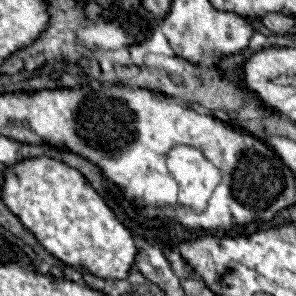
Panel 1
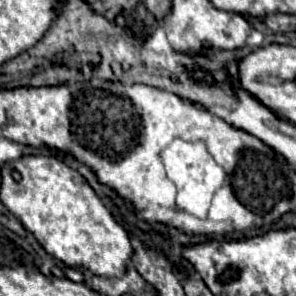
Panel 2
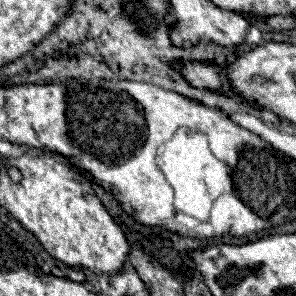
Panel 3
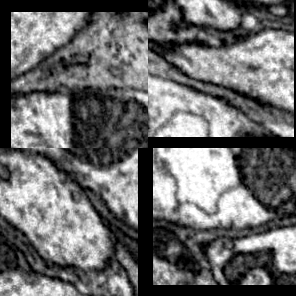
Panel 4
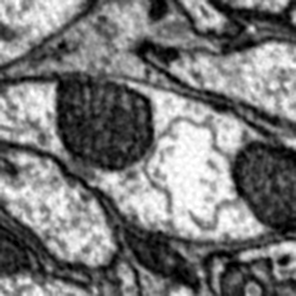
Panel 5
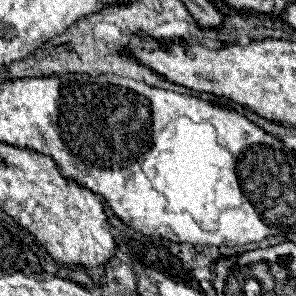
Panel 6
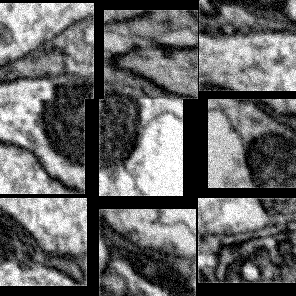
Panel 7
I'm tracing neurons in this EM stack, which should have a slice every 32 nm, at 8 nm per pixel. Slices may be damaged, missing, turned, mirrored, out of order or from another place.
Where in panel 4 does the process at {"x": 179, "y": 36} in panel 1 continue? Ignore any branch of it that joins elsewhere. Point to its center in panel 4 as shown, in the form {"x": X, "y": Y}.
{"x": 201, "y": 8}

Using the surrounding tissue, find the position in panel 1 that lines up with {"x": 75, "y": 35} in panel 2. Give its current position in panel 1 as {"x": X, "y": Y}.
{"x": 75, "y": 35}

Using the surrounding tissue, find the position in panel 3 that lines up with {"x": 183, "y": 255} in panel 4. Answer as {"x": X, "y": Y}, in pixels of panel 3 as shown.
{"x": 178, "y": 266}

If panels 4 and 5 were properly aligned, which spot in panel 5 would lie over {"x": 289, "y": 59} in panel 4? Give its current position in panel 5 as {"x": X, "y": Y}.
{"x": 292, "y": 70}

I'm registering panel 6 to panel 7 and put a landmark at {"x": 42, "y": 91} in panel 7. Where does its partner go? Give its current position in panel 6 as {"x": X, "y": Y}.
{"x": 47, "y": 89}

